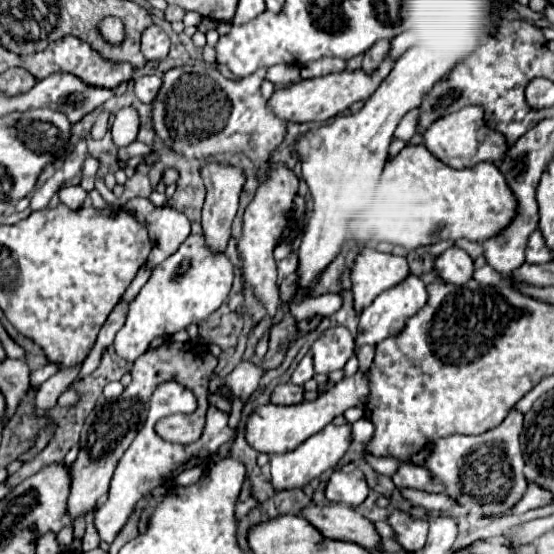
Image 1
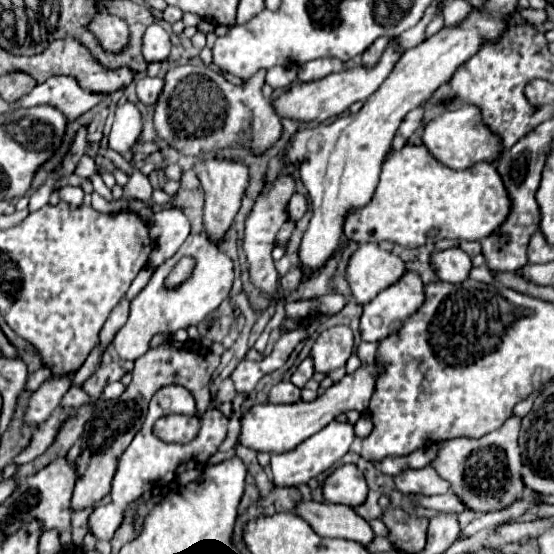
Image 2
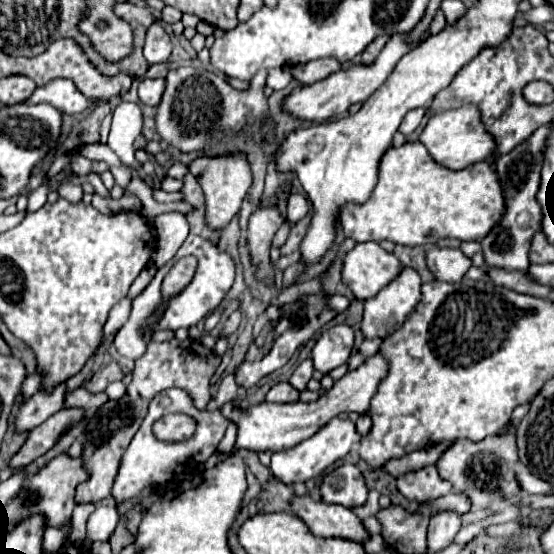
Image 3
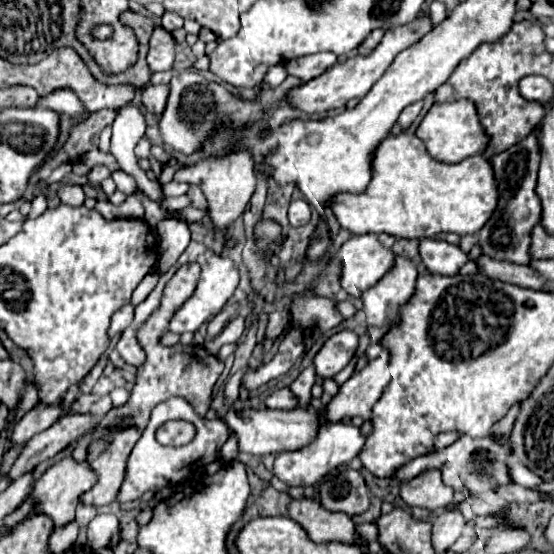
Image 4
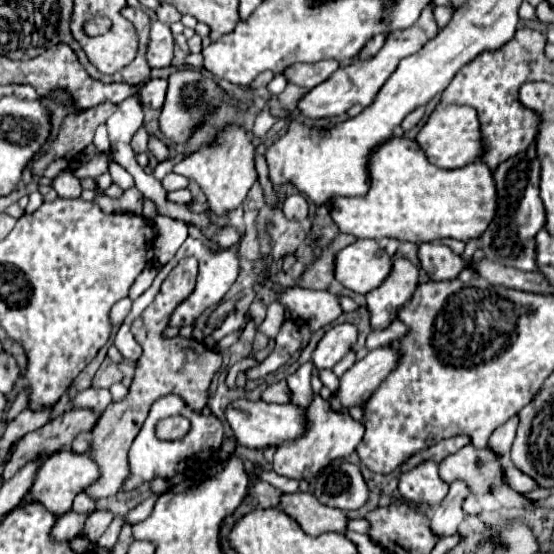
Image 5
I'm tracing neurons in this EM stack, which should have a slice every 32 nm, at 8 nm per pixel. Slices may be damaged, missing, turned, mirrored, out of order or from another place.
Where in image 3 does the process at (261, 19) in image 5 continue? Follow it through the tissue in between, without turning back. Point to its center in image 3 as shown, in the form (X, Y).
(334, 3)

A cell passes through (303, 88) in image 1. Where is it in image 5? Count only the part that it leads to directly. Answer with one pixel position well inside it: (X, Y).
(356, 85)

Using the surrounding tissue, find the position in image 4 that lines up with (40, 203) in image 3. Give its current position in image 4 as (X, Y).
(42, 209)

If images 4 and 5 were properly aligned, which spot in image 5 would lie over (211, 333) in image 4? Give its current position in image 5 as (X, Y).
(209, 327)

